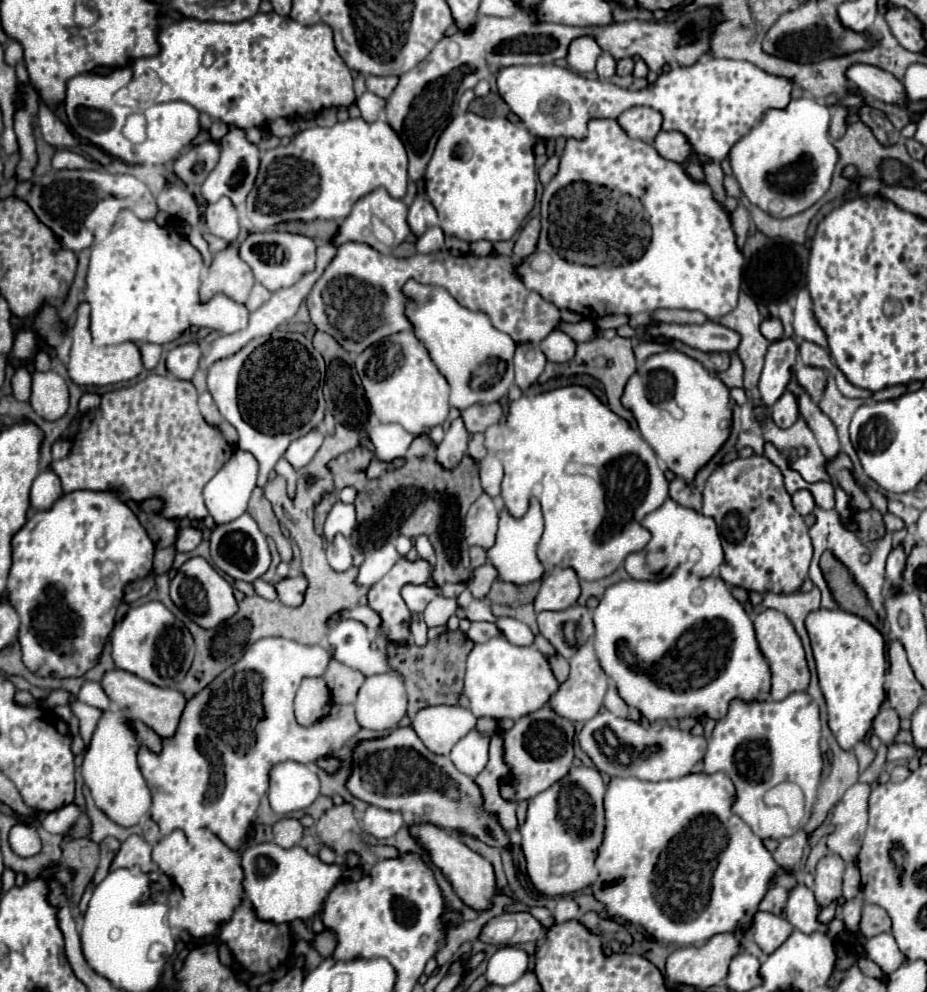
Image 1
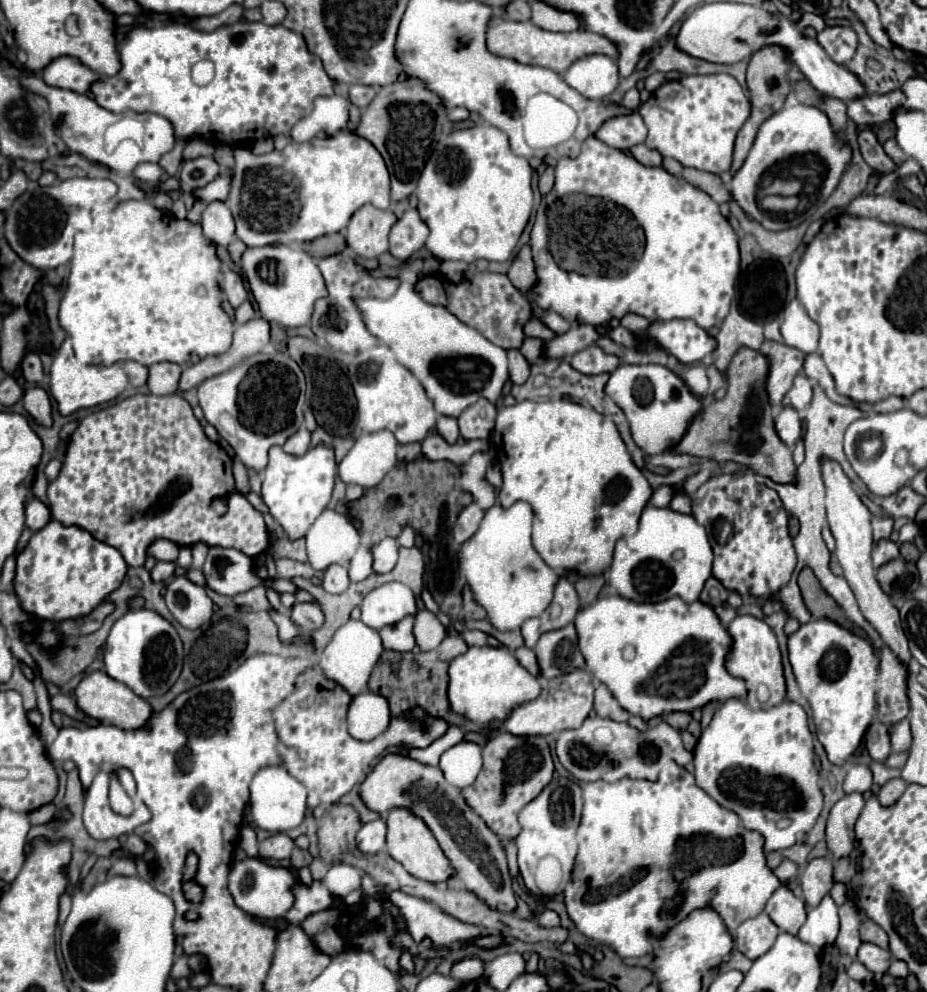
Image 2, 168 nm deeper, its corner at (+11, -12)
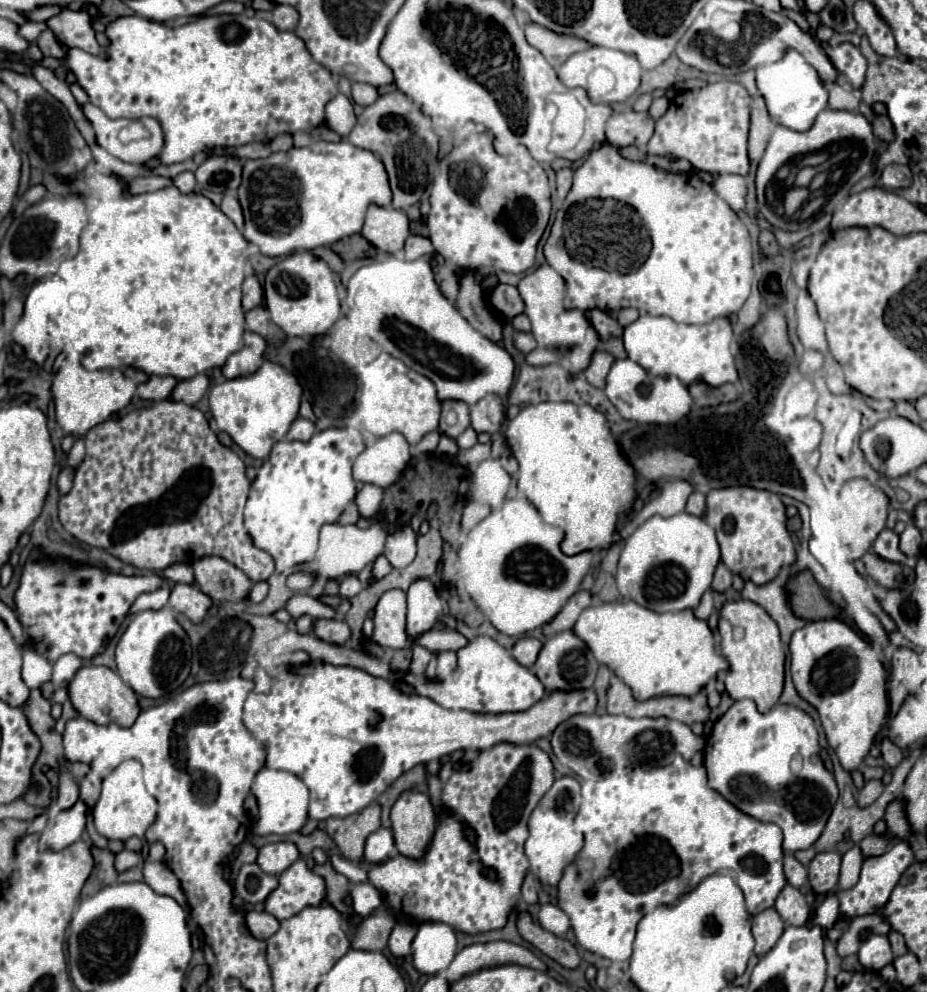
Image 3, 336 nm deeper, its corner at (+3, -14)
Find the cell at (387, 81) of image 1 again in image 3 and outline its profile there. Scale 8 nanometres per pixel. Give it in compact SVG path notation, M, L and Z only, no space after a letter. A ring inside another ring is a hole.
M352 83L352 99L354 99L354 103L368 107L378 99L378 91L376 91L376 87L366 85L366 83Z

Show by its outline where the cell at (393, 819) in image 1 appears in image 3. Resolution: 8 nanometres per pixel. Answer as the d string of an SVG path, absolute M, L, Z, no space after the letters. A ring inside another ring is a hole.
M380 827L378 831L374 831L374 833L366 839L364 861L370 863L370 865L376 865L376 863L384 861L392 851L394 851L394 837L392 837L392 831Z

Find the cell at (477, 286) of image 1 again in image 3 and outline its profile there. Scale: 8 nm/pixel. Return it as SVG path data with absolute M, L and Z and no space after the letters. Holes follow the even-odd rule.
M498 285L490 295L490 305L508 317L522 313L522 309L524 309L524 303L520 299L518 289L512 285Z

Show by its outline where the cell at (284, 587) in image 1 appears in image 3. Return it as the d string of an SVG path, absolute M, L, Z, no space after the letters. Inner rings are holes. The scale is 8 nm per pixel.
M318 619L314 623L314 635L326 643L344 645L350 639L350 627L340 619Z

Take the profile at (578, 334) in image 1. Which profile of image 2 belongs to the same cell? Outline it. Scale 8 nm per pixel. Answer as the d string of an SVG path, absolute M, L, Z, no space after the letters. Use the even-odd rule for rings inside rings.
M540 319L528 321L528 325L524 327L524 333L526 333L526 337L538 337L542 341L550 341L556 337L556 333L552 329L548 329Z

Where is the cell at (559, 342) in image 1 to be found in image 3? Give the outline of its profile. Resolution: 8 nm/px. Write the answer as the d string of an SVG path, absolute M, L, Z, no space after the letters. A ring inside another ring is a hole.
M516 333L516 337L514 337L514 347L526 355L526 353L530 353L532 349L536 349L536 341L532 339L530 333Z

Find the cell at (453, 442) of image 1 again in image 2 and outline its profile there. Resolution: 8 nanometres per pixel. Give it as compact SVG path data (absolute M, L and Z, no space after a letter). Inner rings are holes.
M438 417L438 423L436 423L436 429L438 433L446 439L446 443L456 443L458 441L458 425L456 425L456 419L452 417Z

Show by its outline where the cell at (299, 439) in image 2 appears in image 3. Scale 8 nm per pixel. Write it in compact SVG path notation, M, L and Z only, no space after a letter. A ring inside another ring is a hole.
M298 417L292 423L286 439L300 439L300 441L304 441L304 439L310 439L312 435L314 435L314 423L308 421L308 419L304 419L304 417Z

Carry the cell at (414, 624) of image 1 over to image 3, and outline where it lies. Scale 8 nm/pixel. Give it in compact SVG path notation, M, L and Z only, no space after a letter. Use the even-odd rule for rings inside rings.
M416 579L408 587L408 593L418 595L418 599L414 599L414 609L408 611L408 635L422 635L438 621L446 619L440 593L428 579Z

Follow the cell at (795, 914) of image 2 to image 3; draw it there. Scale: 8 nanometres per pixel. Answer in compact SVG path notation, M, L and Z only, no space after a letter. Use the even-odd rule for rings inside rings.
M786 885L780 891L774 907L776 907L776 911L780 913L780 917L786 925L792 923L796 927L802 927L802 925L806 925L808 915L810 915L810 909L808 909L808 903L806 903L804 895L792 885Z

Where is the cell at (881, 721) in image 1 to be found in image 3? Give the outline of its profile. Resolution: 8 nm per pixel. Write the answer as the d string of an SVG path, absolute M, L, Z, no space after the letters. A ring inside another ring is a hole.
M884 737L884 741L882 741L882 757L884 757L884 761L888 763L888 767L896 767L900 761L902 761L902 757L904 757L904 753L900 751L900 747L896 747L888 737Z

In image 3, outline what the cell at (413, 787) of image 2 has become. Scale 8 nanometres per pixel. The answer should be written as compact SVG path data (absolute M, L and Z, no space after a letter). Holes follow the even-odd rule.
M528 913L518 915L518 931L528 943L532 943L536 949L540 949L544 955L548 955L562 967L576 969L580 965L576 947L568 939L556 937L550 931L544 931L540 925L534 925Z

